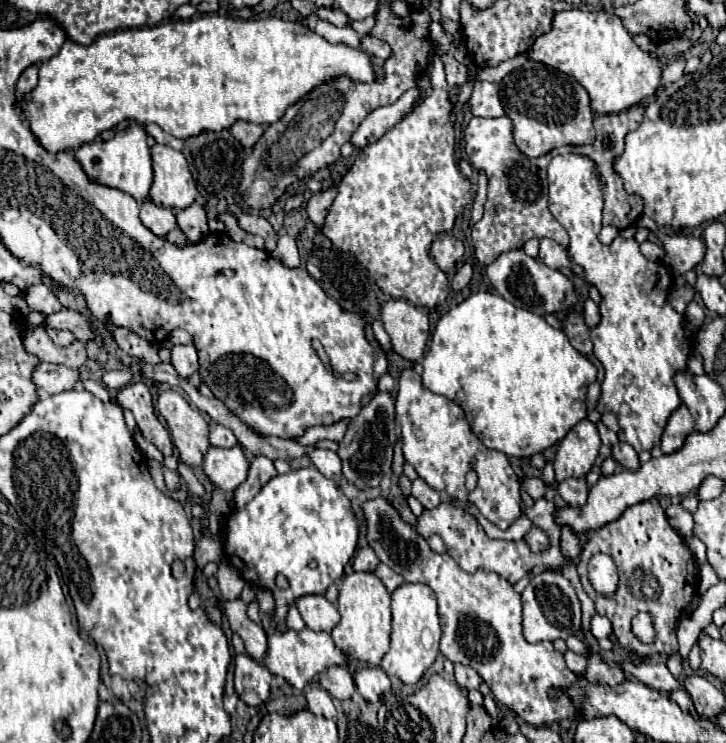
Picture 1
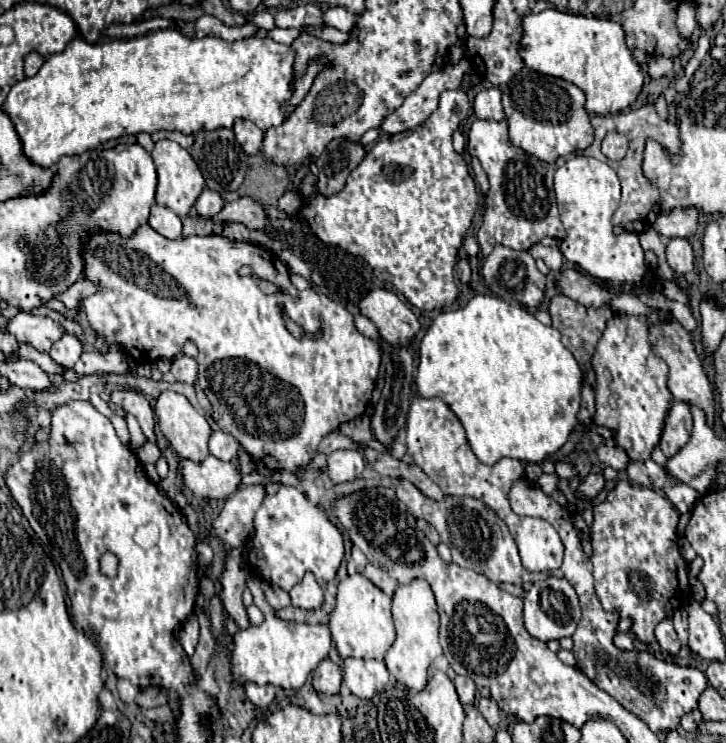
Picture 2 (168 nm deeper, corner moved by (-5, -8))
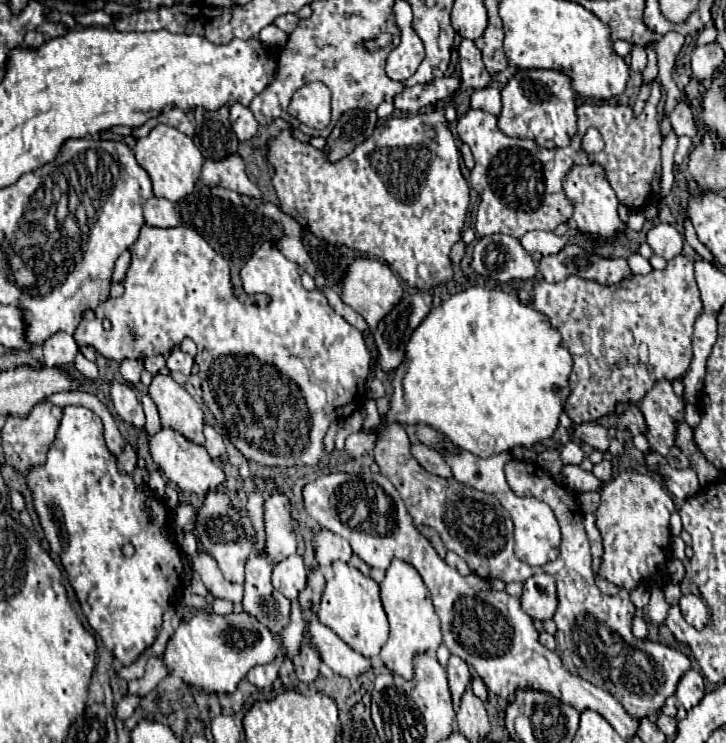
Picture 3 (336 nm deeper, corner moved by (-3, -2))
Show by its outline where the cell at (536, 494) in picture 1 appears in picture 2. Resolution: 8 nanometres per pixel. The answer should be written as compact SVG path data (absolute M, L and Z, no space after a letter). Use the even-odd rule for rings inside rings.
M542 473L542 475L538 477L538 481L536 481L536 487L538 487L542 493L552 495L554 489L556 489L556 481L558 481L556 475L546 475L546 473Z

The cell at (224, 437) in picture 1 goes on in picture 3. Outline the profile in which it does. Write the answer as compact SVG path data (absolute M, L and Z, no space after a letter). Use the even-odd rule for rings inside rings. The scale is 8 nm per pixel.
M204 425L204 437L206 437L206 443L204 443L204 447L206 447L206 451L208 451L208 455L210 455L210 459L212 459L212 463L216 463L224 453L226 453L226 447L224 447L224 441L222 441L222 435L214 429L214 427L210 427L210 425Z

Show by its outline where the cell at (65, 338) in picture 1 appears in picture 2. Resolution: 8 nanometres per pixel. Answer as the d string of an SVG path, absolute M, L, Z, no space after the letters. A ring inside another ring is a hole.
M64 335L64 339L58 339L54 345L52 345L52 349L50 349L50 357L56 361L56 363L60 363L60 365L64 365L64 367L72 367L76 361L78 361L78 357L82 355L82 343L78 341L78 337L74 337L74 335Z

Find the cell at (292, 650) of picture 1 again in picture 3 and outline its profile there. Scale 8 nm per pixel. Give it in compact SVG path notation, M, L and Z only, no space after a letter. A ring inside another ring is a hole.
M297 599L291 602L290 625L282 631L282 635L270 633L268 627L250 615L216 615L196 611L174 629L160 661L170 675L180 677L186 685L196 687L200 693L234 693L236 685L254 665L270 663L278 653L292 659L300 649L304 633L306 623L302 621L302 610Z

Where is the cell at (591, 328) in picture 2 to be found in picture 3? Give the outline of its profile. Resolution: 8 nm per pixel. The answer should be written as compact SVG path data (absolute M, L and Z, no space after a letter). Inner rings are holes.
M684 255L670 259L664 271L652 269L648 275L632 275L630 279L624 279L616 285L602 285L576 275L570 275L562 283L548 283L536 277L530 305L548 317L550 325L560 331L564 341L562 347L566 347L574 359L568 379L570 395L566 399L564 411L576 425L614 413L618 403L638 403L658 379L682 379L692 361L694 323L702 313L702 299L694 279L692 261L688 261Z

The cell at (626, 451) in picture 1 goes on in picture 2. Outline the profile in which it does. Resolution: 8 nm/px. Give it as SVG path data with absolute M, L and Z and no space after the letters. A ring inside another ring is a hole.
M600 445L598 447L598 457L604 465L610 465L614 467L616 471L626 471L628 463L630 463L630 457L626 455L626 451L622 447L606 447L606 445Z

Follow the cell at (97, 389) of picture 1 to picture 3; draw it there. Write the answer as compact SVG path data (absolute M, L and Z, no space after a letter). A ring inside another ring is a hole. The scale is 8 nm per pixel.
M80 351L75 358L74 366L85 380L90 382L97 381L99 373L96 364L87 360Z

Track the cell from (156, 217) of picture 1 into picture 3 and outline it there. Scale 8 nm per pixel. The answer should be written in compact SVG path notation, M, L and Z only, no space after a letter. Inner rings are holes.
M150 197L144 205L144 219L150 227L176 227L180 225L180 217L174 205L166 199Z

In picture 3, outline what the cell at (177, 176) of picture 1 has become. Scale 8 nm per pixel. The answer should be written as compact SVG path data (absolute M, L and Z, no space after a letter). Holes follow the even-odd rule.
M158 123L146 137L136 141L132 151L136 155L138 165L148 173L156 197L164 197L164 199L176 203L192 193L194 183L200 177L204 157L202 157L200 149L194 145L194 141L190 137L186 137L182 131L178 131L170 125Z

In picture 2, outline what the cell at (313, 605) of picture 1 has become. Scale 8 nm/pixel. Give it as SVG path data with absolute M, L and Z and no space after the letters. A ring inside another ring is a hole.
M304 575L302 583L298 583L290 591L290 597L292 597L294 607L306 609L306 611L318 611L324 605L324 591L316 583L314 575Z

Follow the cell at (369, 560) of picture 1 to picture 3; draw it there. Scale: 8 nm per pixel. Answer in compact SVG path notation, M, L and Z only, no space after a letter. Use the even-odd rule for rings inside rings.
M316 529L314 531L314 553L316 553L316 561L320 565L326 565L326 561L332 563L332 559L348 561L352 555L352 549L348 541L330 533L328 529Z

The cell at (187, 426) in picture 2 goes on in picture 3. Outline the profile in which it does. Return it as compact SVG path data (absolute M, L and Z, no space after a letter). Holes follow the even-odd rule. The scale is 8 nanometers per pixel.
M154 375L148 387L148 395L158 407L162 427L172 427L180 431L190 441L202 445L204 435L204 413L194 397L178 385L170 375Z

